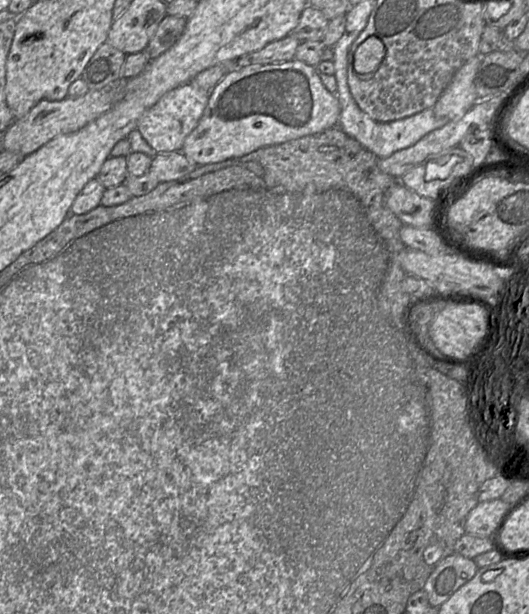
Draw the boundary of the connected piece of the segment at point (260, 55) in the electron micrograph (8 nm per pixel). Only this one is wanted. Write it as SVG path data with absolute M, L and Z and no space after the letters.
M292 34L267 44L259 51L244 55L236 61L237 68L252 65L278 64L295 59L300 41Z

